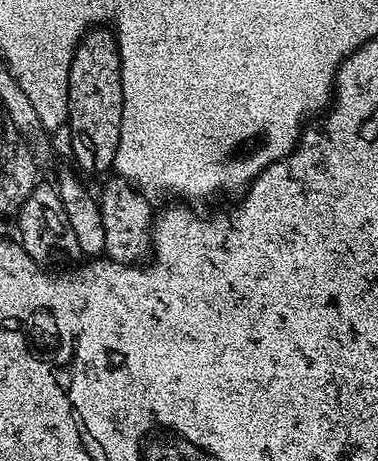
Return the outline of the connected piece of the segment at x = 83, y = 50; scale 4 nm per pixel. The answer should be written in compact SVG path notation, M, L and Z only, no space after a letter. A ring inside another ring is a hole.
M97 26L86 32L75 50L69 67L67 110L67 128L77 135L78 142L93 155L94 166L112 169L117 158L123 118L123 90L117 37L108 27Z

